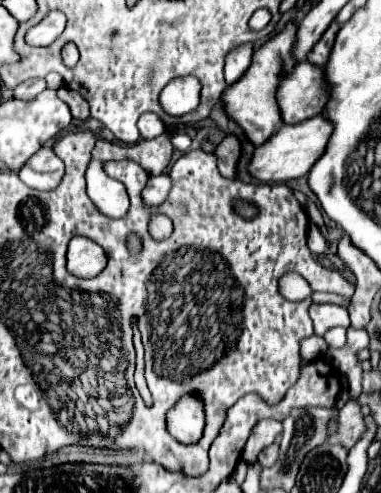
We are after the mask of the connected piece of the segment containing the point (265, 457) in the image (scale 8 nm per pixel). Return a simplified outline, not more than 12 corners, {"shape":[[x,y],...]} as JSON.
{"shape":[[277,443],[259,453],[263,467],[273,467],[279,459]]}

